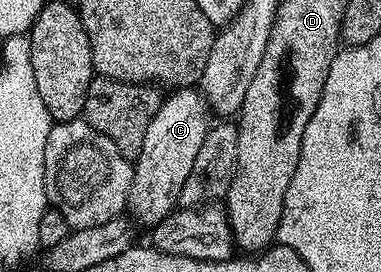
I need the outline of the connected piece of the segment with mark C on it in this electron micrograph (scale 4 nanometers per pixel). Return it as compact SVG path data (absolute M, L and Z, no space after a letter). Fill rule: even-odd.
M177 88L173 93L177 98L169 94L162 101L159 112L155 112L151 124L147 124L143 152L135 159L133 167L127 210L133 213L134 223L137 221L146 228L158 226L168 214L178 209L180 193L211 127L211 111L209 107L201 110L204 98L196 89L192 89L190 94L182 94Z

